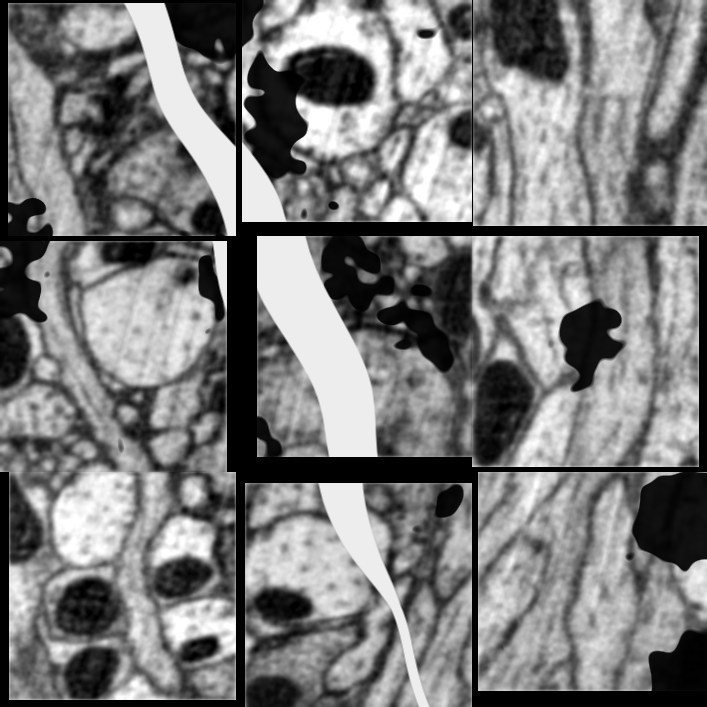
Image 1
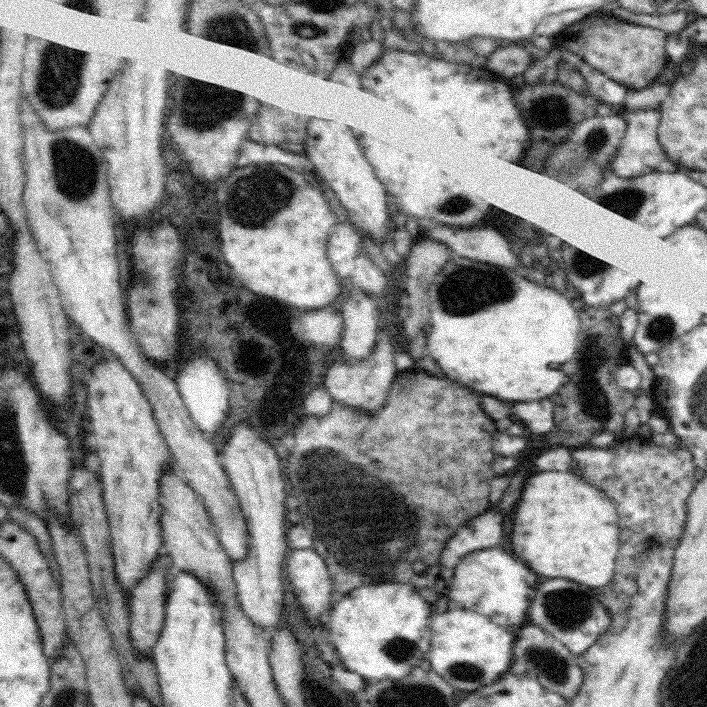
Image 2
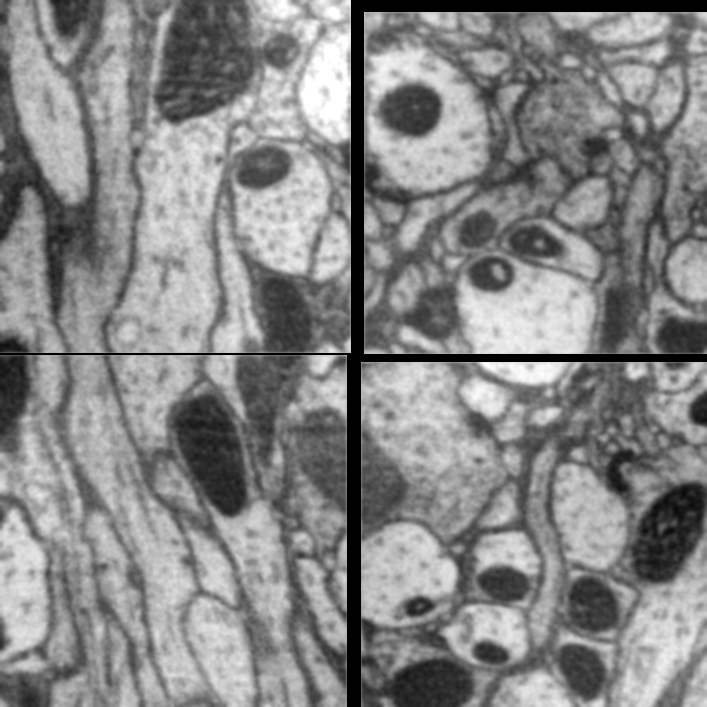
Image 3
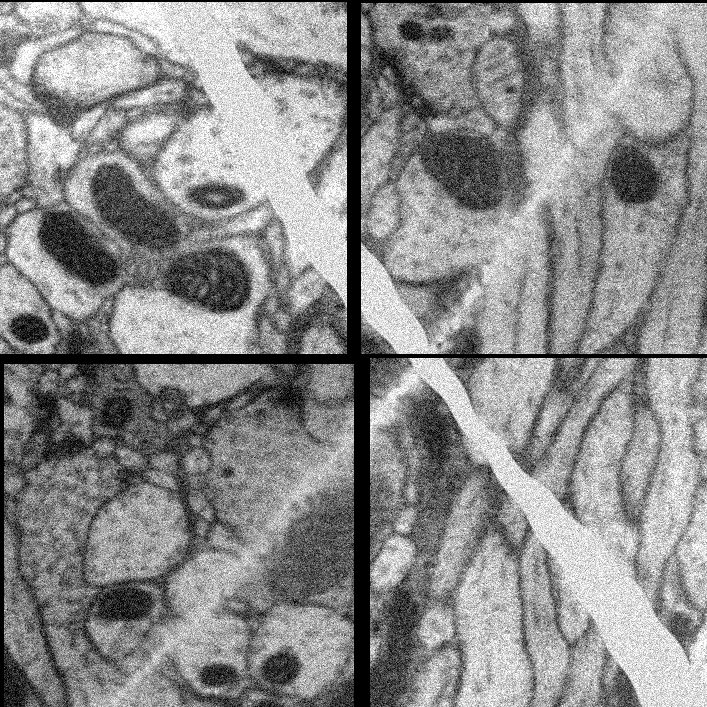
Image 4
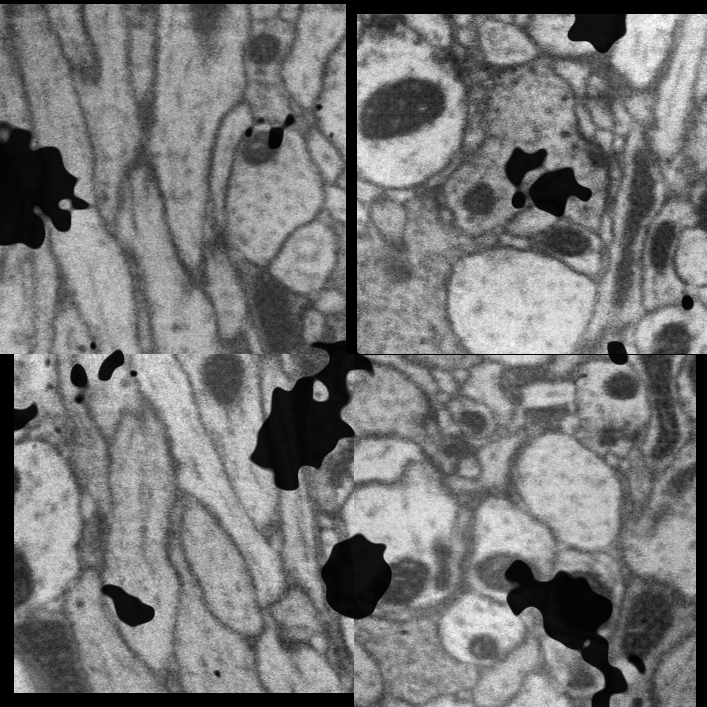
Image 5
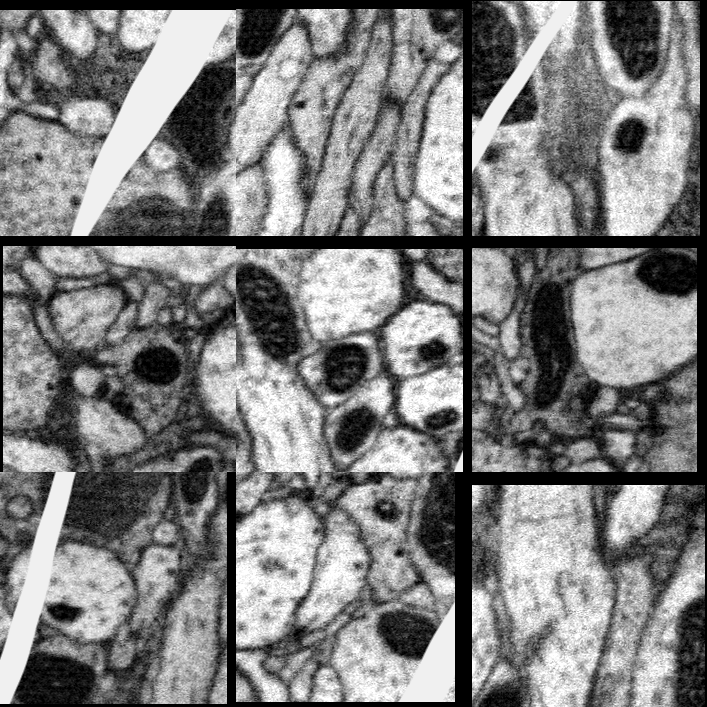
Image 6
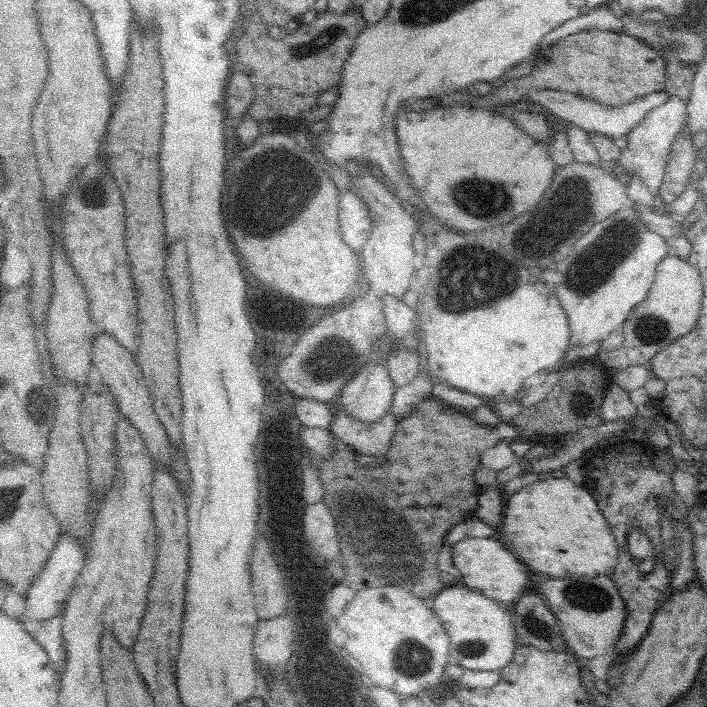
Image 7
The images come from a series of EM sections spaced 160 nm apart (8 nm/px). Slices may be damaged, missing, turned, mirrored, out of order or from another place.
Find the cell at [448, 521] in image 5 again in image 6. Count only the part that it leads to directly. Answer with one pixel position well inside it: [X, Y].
[82, 593]

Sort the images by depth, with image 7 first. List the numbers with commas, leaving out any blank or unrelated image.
7, 4, 2, 6, 3, 1, 5

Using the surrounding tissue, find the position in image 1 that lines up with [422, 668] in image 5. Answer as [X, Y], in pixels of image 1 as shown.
[263, 685]

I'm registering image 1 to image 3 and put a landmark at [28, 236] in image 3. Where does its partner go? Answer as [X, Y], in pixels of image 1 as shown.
[690, 221]

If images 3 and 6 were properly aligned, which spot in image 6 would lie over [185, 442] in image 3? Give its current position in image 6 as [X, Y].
[525, 696]

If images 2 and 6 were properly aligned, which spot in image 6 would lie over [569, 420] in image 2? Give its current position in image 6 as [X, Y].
[575, 415]

